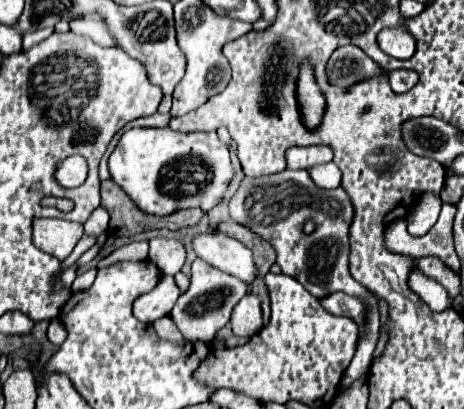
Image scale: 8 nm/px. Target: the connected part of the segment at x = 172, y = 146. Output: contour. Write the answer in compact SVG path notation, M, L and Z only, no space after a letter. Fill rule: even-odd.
M132 128L122 134L116 150L110 154L112 180L132 198L132 202L146 214L170 216L184 208L202 208L210 212L224 200L224 194L234 178L228 148L220 142L216 132L174 132L172 128Z

